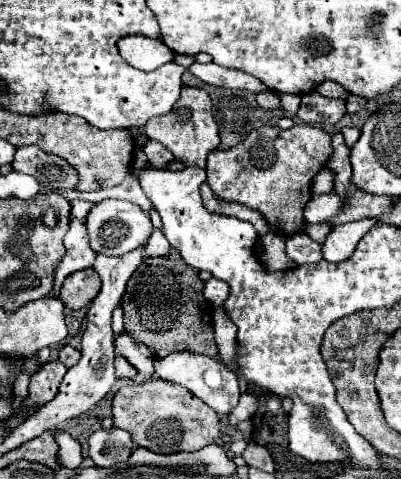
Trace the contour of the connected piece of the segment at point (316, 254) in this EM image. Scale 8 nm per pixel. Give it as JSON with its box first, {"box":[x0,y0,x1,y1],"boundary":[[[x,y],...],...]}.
{"box":[287,233,323,265],"boundary":[[[299,233],[299,235],[293,235],[291,239],[287,239],[287,255],[289,255],[297,265],[319,263],[319,261],[323,259],[321,243],[313,241],[307,233]]]}

